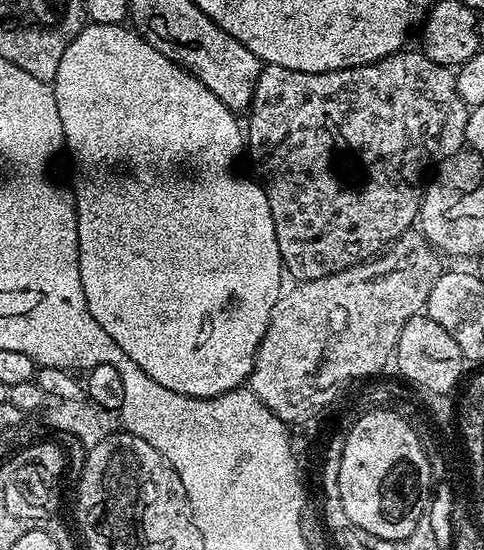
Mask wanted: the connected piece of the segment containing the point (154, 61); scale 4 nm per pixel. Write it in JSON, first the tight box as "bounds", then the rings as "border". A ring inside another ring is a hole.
{"bounds":[52,23,282,399],"border":[[[95,23],[95,29],[86,33],[88,39],[80,39],[80,47],[72,49],[72,55],[60,66],[58,81],[52,83],[52,91],[58,101],[58,111],[62,117],[64,147],[76,162],[76,220],[78,221],[78,253],[80,254],[80,276],[82,289],[86,293],[86,305],[110,333],[114,345],[146,373],[158,385],[174,389],[199,399],[218,397],[235,387],[243,387],[249,382],[256,354],[262,337],[270,325],[272,310],[282,294],[280,275],[282,264],[278,237],[274,233],[274,217],[270,217],[270,201],[266,201],[263,186],[255,178],[243,179],[236,175],[232,162],[236,154],[241,154],[246,143],[246,135],[237,112],[231,111],[202,81],[188,72],[181,71],[162,53],[153,51],[143,42],[139,34],[133,39],[120,39],[120,25],[116,23]]]}

